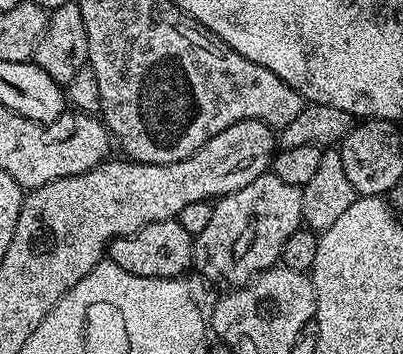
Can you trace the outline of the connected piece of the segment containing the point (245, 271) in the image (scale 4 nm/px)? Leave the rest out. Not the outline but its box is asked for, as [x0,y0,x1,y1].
[193,171,303,287]

